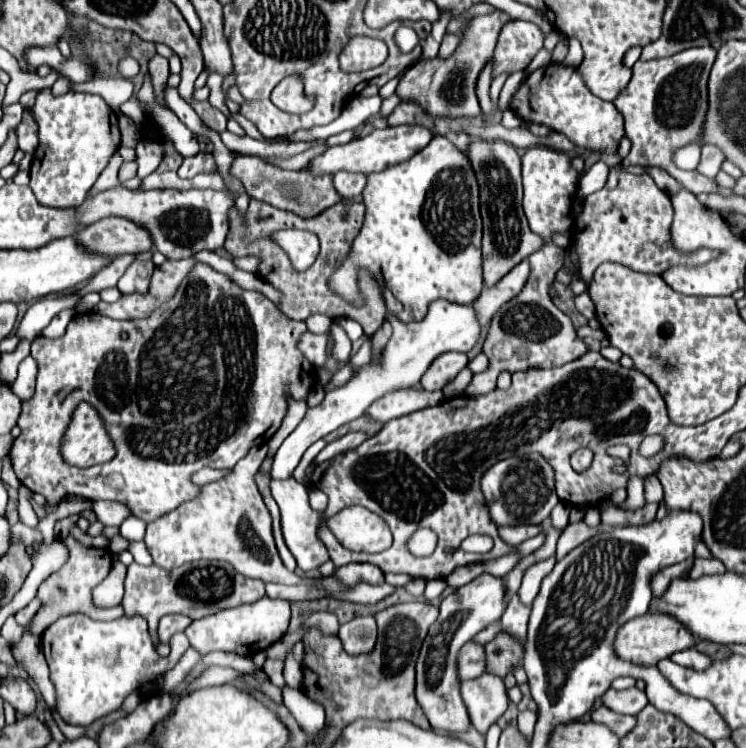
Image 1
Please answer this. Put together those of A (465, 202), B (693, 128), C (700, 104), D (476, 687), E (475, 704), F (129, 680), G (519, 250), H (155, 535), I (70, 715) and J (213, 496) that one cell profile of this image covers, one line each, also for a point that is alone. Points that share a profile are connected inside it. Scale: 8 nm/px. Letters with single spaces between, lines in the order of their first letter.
A
B C
D E
F I
G
H J

